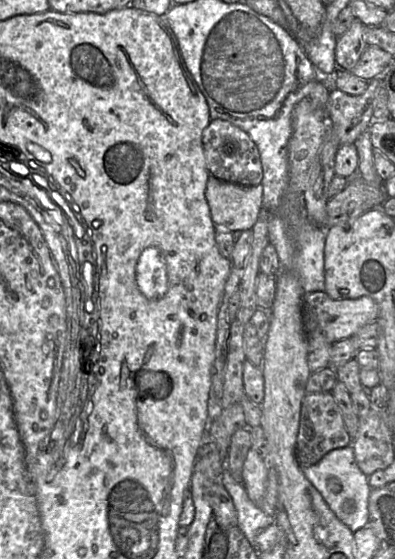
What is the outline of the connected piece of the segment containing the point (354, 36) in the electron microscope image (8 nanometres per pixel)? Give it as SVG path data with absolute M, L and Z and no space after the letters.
M355 18L350 28L338 37L335 48L335 61L339 68L350 71L358 63L362 53L368 46L364 38L364 31L367 27Z

